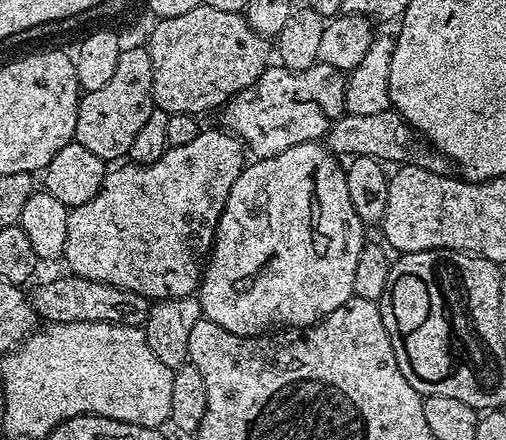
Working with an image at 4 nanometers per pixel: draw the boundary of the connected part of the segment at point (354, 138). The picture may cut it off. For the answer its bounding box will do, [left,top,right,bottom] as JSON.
[323,109,455,175]

